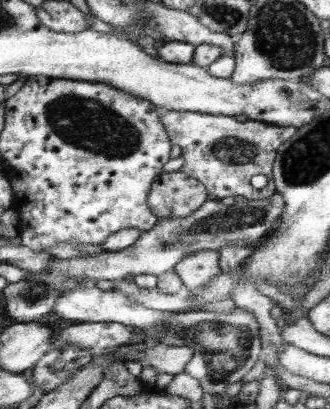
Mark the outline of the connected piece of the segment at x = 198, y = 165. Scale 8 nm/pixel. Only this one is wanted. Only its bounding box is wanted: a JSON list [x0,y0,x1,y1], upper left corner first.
[159,111,299,200]

